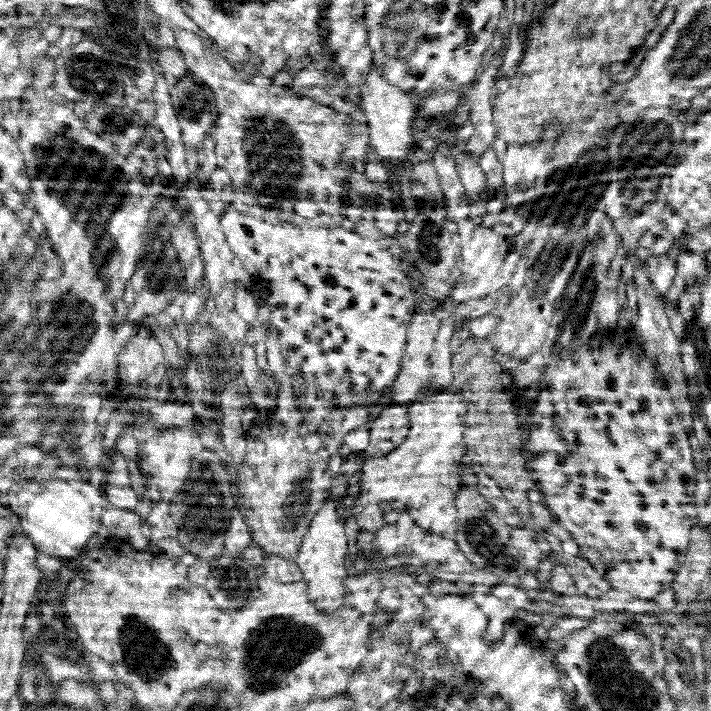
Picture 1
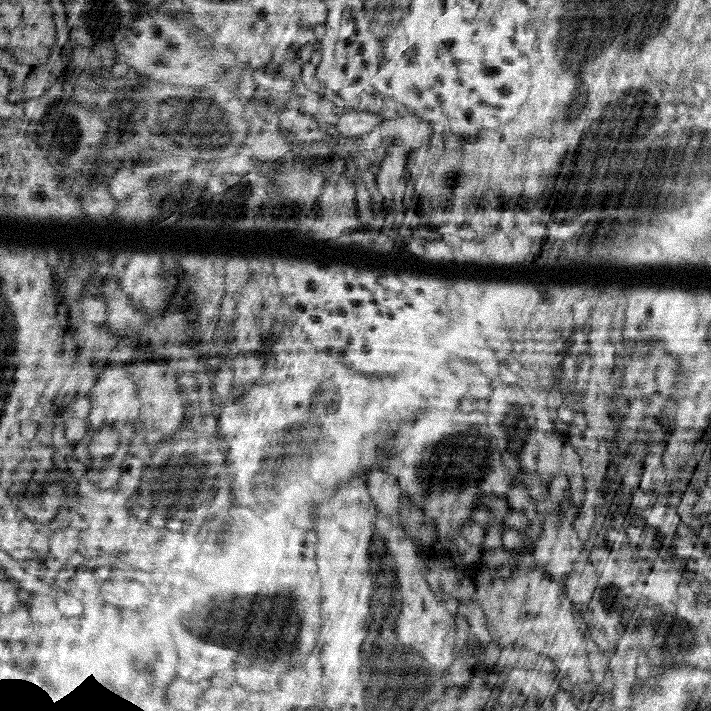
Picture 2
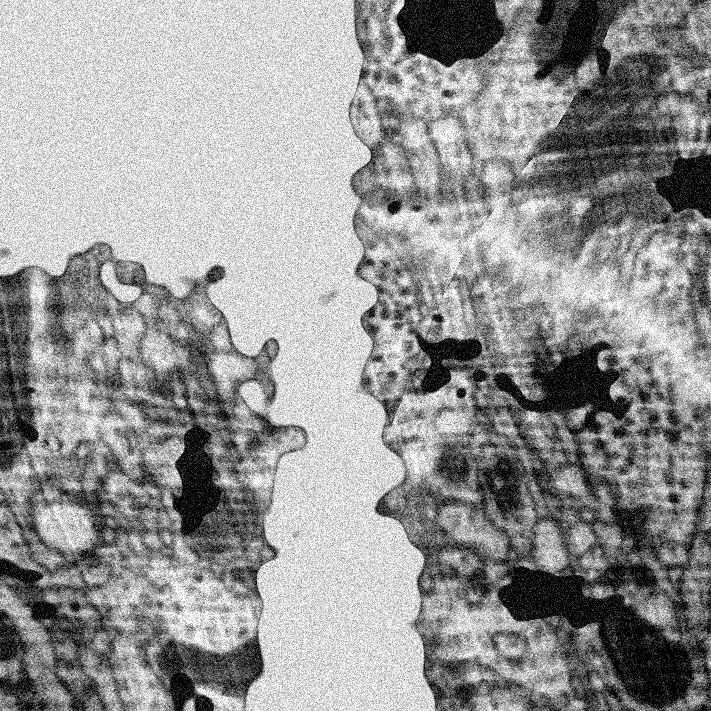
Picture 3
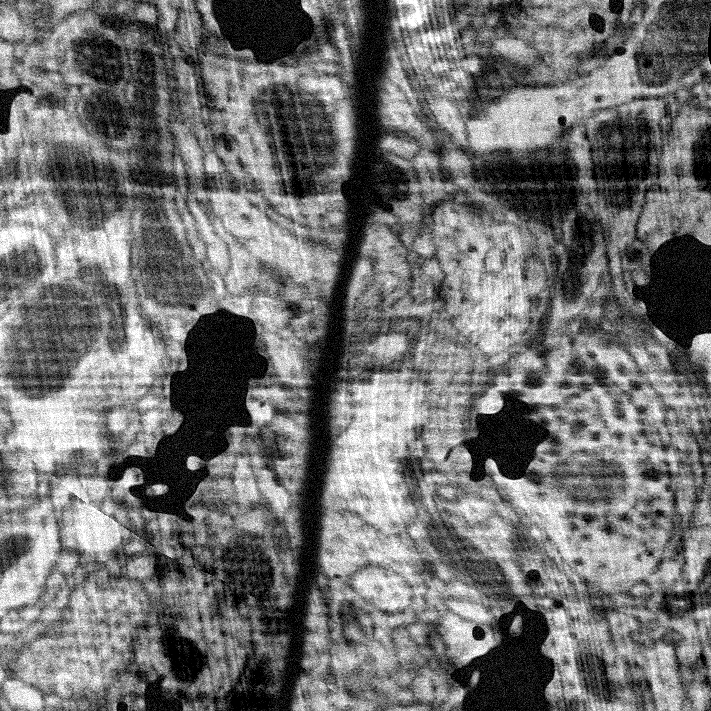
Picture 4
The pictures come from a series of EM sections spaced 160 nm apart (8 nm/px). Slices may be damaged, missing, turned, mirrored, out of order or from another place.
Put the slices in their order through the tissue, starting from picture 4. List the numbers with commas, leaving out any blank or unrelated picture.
4, 1, 3, 2

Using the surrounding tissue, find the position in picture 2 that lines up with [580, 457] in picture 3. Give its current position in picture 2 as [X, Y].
[580, 444]

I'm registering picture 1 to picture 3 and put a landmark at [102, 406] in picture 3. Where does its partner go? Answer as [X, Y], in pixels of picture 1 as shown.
[105, 398]

